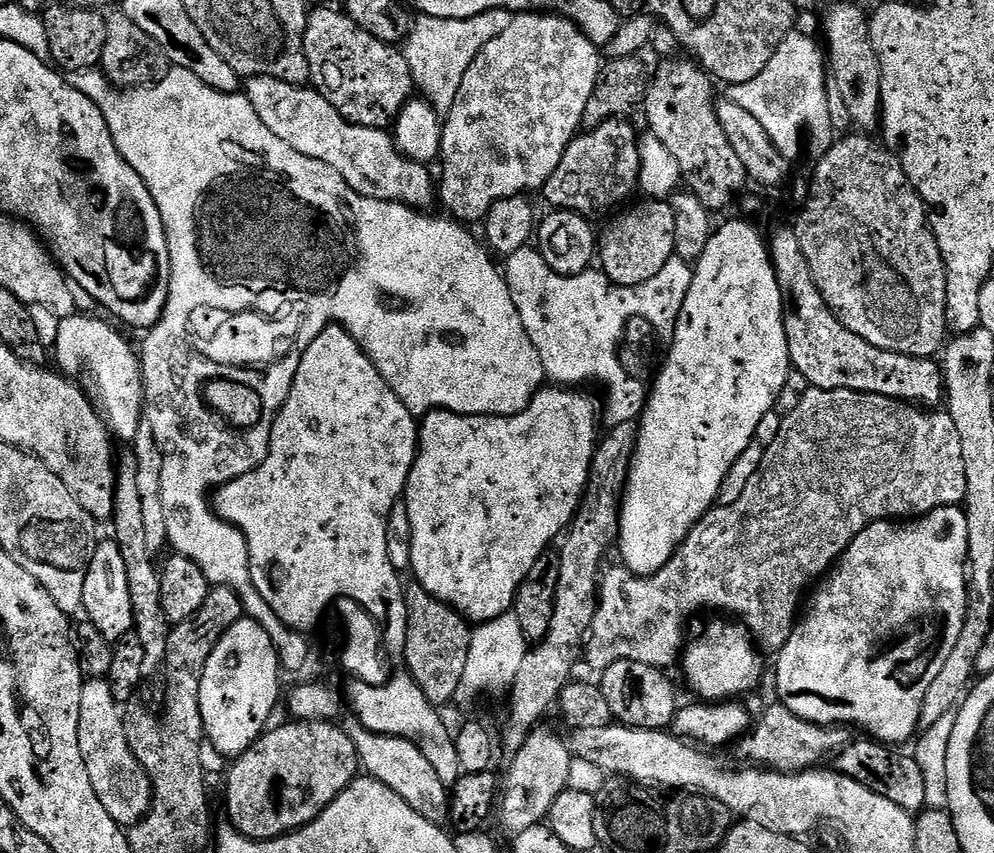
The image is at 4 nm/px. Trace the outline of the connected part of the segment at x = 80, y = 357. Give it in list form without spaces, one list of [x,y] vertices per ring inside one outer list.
[[[77,314],[61,319],[54,345],[56,360],[61,364],[61,369],[84,367],[92,375],[96,392],[100,395],[99,407],[106,415],[108,426],[117,437],[120,435],[122,439],[132,442],[138,430],[146,424],[144,373],[140,358],[137,349],[132,349],[127,338],[119,332],[119,327],[111,328],[107,319],[104,321],[96,318],[92,314]]]

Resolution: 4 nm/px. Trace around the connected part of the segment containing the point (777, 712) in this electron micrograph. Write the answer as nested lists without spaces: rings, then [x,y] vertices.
[[[779,702],[767,705],[764,717],[755,721],[754,727],[735,745],[736,756],[748,760],[749,765],[757,768],[771,768],[774,772],[811,772],[819,769],[824,759],[835,757],[837,752],[851,744],[853,733],[844,726],[825,726],[811,724],[787,706]]]

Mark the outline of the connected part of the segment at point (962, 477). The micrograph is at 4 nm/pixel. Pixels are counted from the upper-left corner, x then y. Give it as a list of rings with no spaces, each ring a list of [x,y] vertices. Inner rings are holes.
[[[809,387],[806,398],[802,398],[802,403],[798,405],[798,410],[794,410],[794,414],[783,417],[783,421],[784,428],[781,430],[780,439],[771,449],[772,457],[769,458],[768,465],[762,468],[751,484],[746,486],[742,498],[738,498],[738,502],[727,506],[713,507],[712,511],[706,513],[694,525],[683,544],[676,549],[675,555],[662,570],[655,572],[652,576],[636,576],[628,568],[617,566],[617,568],[609,567],[603,573],[596,606],[596,617],[592,623],[592,630],[586,645],[586,664],[588,660],[589,666],[596,671],[596,674],[604,673],[610,666],[614,666],[614,662],[622,662],[623,660],[642,662],[646,666],[668,670],[668,667],[675,660],[677,663],[681,659],[682,653],[685,651],[684,623],[695,612],[700,612],[703,608],[717,608],[720,611],[717,613],[735,618],[748,629],[753,641],[765,653],[779,653],[780,649],[786,646],[793,627],[797,623],[798,613],[801,611],[800,595],[824,571],[827,573],[839,561],[842,553],[850,546],[850,542],[854,542],[856,535],[862,530],[866,530],[866,526],[879,520],[903,522],[909,518],[925,516],[939,508],[955,508],[965,503],[968,495],[966,462],[962,456],[962,442],[958,436],[958,426],[954,426],[954,418],[948,415],[947,411],[925,410],[923,407],[909,404],[907,400],[886,398],[882,394],[866,394],[854,390],[822,390],[821,388]]]

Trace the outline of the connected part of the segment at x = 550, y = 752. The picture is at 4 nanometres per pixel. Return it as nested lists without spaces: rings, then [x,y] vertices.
[[[537,727],[524,747],[515,753],[513,760],[516,761],[513,762],[512,773],[508,776],[508,790],[504,790],[502,794],[504,806],[499,807],[498,814],[500,812],[505,830],[514,832],[513,834],[521,834],[536,824],[545,823],[555,800],[568,788],[574,753],[565,737],[563,740],[558,733],[544,727]]]

